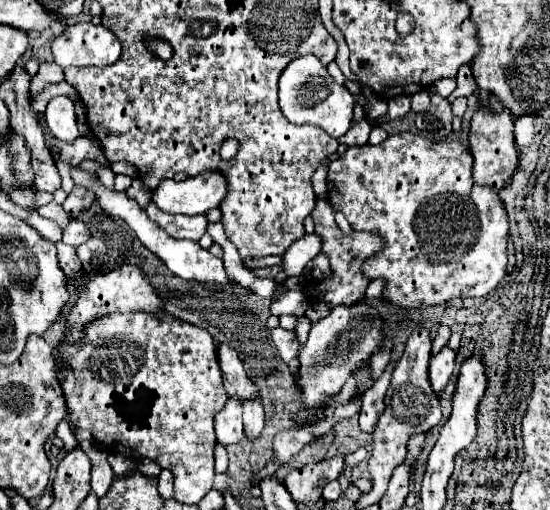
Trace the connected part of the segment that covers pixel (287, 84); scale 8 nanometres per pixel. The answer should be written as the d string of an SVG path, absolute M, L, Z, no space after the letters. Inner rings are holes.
M312 53L296 57L286 65L278 81L278 97L284 117L294 125L316 125L336 139L350 129L354 97L346 85L340 85L330 77L326 67Z

